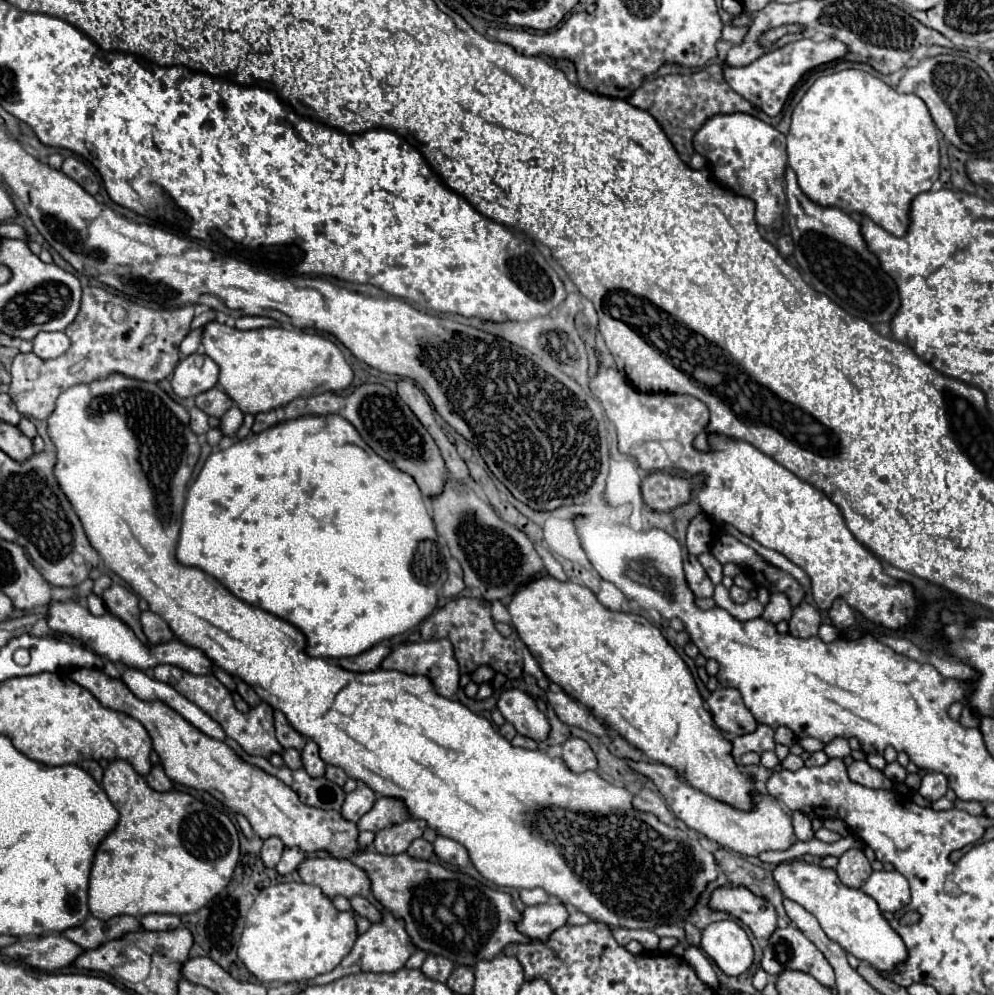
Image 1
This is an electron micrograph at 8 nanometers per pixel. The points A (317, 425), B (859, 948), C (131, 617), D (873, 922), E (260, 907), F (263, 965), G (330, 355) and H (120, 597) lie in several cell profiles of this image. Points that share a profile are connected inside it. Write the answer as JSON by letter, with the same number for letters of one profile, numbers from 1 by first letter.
{"A":1,"B":2,"C":3,"D":2,"E":4,"F":4,"G":5,"H":3}

